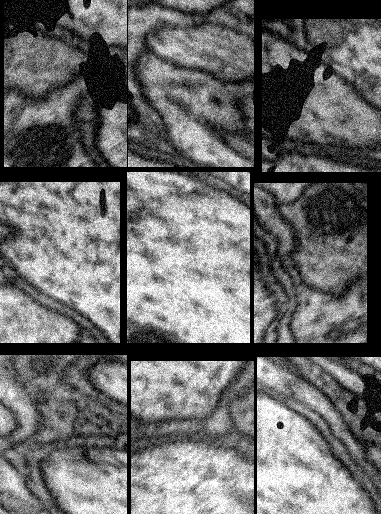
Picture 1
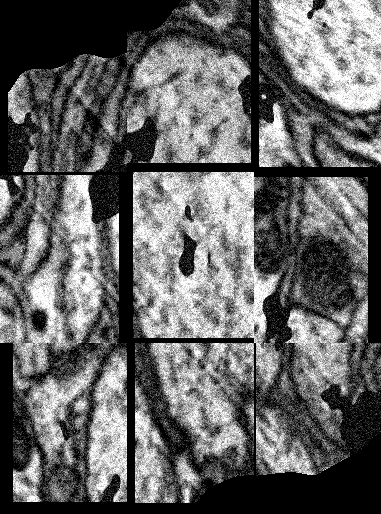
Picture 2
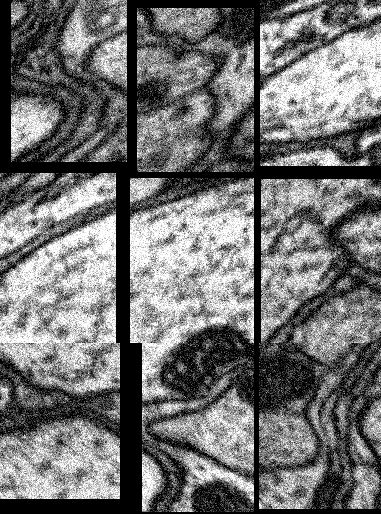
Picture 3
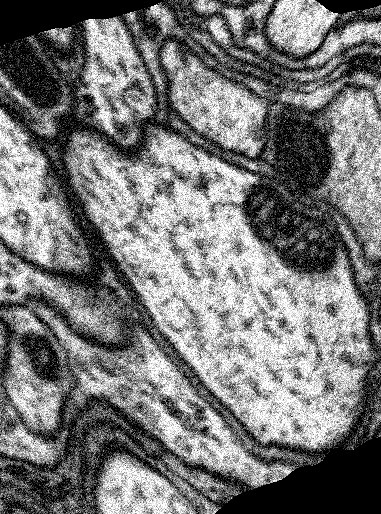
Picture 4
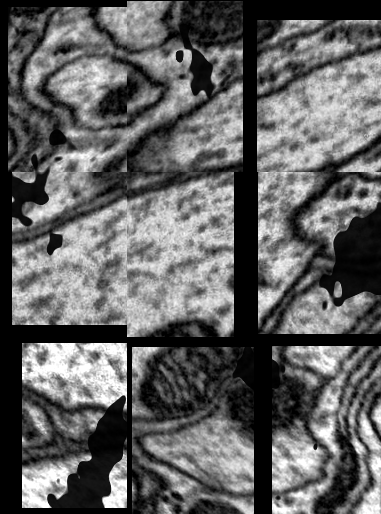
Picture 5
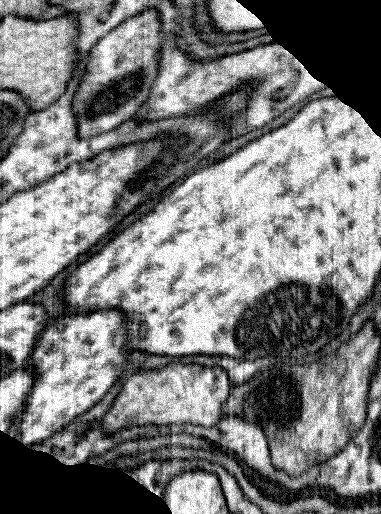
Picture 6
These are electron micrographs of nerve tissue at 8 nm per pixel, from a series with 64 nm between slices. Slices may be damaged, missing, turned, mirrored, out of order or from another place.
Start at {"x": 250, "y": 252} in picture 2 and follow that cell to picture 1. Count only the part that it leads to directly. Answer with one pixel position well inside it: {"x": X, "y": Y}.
{"x": 189, "y": 277}

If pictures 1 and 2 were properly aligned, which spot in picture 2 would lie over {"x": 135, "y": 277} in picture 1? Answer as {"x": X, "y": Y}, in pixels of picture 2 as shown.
{"x": 239, "y": 286}

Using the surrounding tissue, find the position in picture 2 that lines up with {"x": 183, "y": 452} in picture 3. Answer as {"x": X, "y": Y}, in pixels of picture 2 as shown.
{"x": 357, "y": 139}

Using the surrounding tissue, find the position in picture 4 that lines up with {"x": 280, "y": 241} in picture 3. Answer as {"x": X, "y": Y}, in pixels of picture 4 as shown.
{"x": 145, "y": 182}

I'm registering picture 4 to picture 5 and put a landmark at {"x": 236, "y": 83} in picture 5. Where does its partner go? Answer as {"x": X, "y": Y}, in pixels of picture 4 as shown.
{"x": 7, "y": 247}

